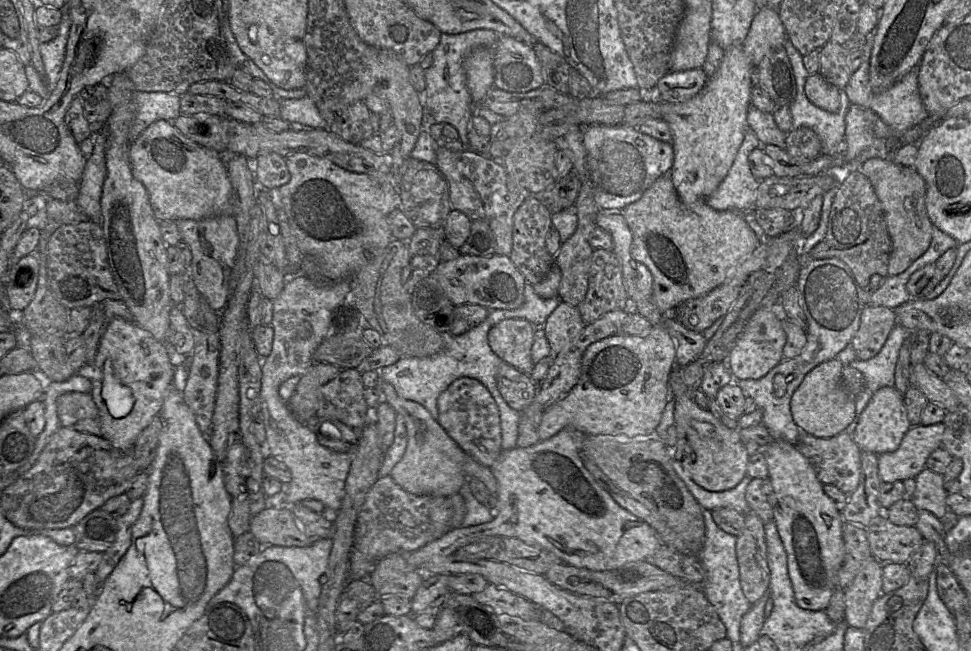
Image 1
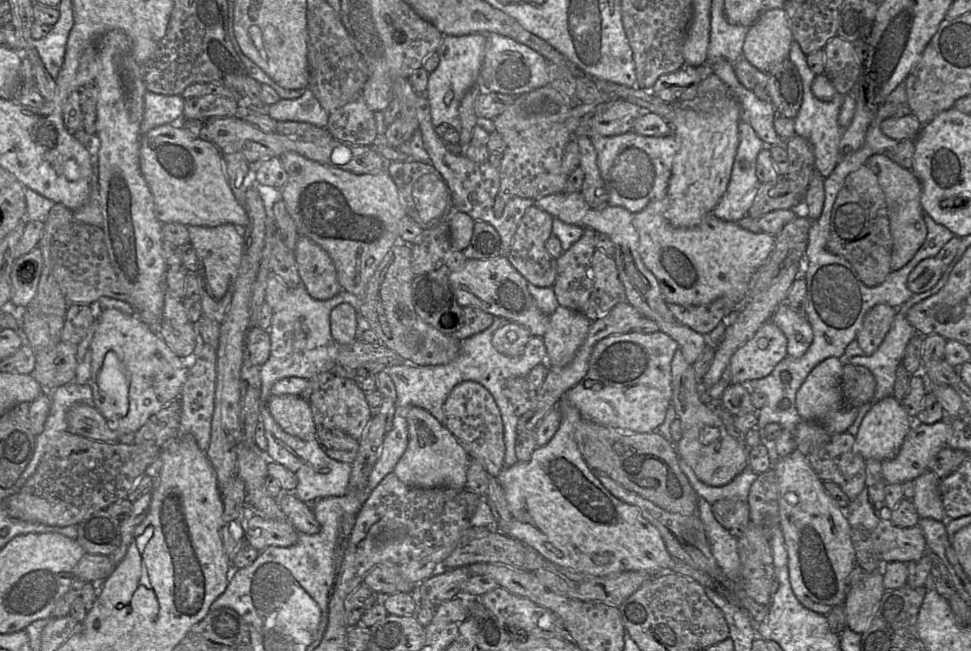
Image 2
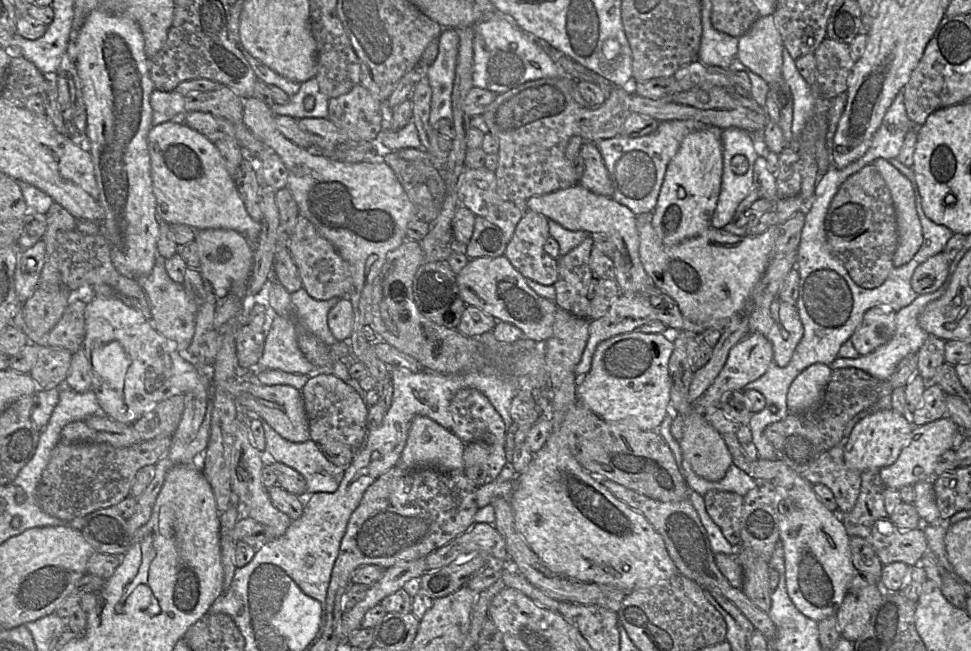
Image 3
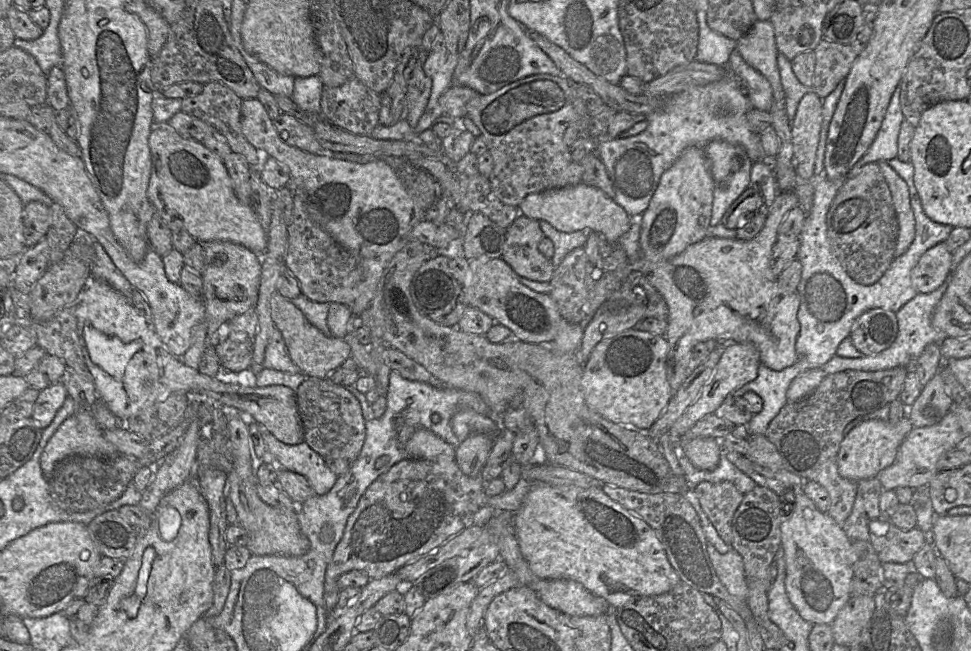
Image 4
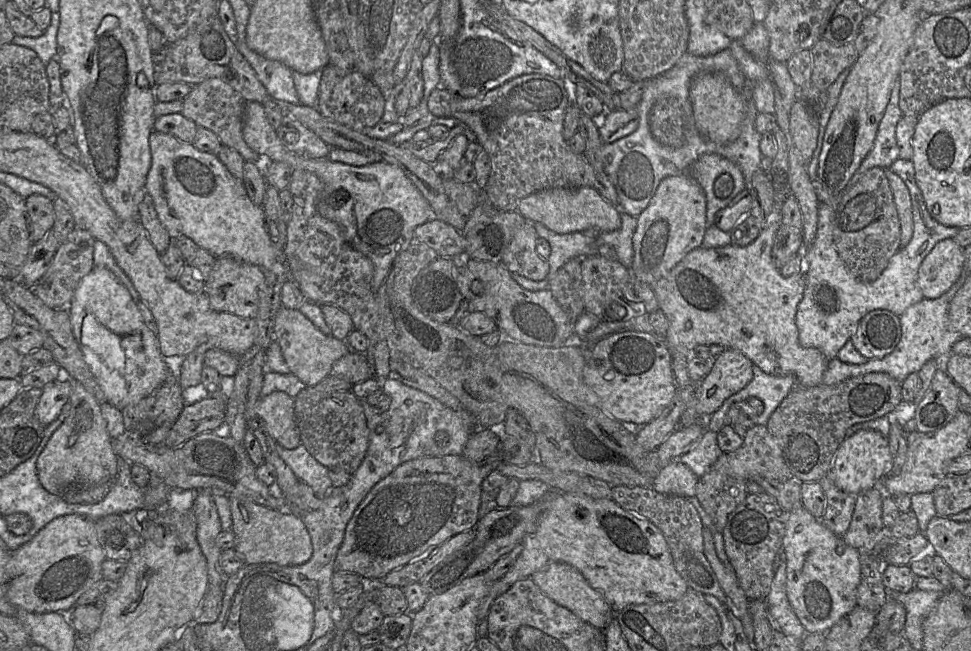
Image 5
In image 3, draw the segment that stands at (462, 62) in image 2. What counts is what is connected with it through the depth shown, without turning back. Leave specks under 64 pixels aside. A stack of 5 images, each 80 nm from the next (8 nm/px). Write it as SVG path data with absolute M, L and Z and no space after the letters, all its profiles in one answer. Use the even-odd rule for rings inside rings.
M443 29L439 36L437 57L427 69L427 78L432 90L429 115L431 126L440 119L448 119L453 122L452 91L458 50L457 30Z

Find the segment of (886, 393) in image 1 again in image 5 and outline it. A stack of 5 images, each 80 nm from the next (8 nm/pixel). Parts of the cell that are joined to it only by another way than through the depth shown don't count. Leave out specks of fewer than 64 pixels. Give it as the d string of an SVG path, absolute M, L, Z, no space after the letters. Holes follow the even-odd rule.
M860 430L846 437L839 445L827 475L840 490L858 495L878 487L890 471L891 463L888 437L874 430Z

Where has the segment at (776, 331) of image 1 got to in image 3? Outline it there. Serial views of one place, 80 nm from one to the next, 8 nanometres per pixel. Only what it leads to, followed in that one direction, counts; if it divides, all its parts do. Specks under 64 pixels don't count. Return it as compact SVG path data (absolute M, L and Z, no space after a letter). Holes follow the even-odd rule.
M752 332L738 342L729 351L727 360L714 382L703 395L695 402L694 408L701 414L707 409L720 406L720 400L727 391L743 390L745 385L760 378L773 361L773 347L771 342L762 334Z

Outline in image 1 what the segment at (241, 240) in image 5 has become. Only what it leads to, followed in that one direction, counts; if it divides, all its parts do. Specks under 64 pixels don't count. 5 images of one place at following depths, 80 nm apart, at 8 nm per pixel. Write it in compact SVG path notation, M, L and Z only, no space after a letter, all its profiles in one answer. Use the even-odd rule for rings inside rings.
M157 120L149 125L130 143L129 160L132 174L146 188L160 223L232 215L231 183L221 154L187 139L172 123Z

